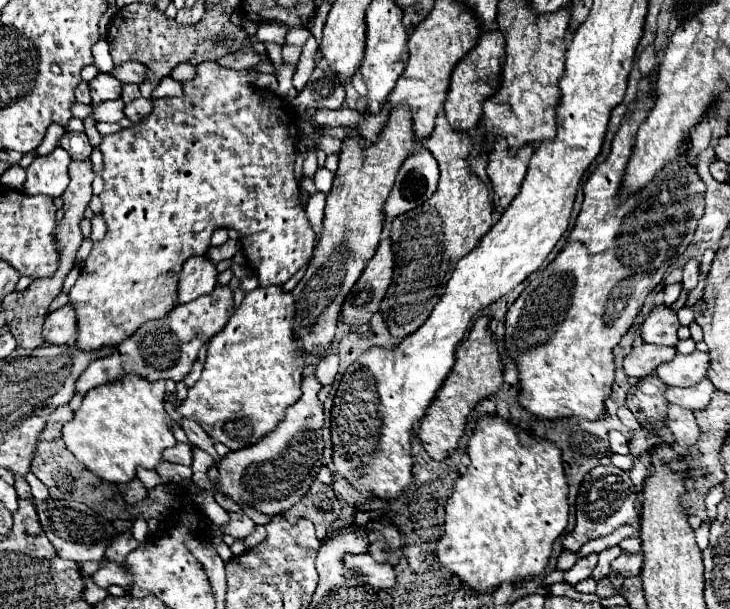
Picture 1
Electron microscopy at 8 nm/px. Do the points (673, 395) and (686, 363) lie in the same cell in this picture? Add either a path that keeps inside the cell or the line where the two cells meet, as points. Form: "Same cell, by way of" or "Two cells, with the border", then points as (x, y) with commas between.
Two cells, with the border (669, 387), (693, 386), (694, 384), (700, 383), (705, 377), (707, 377)

